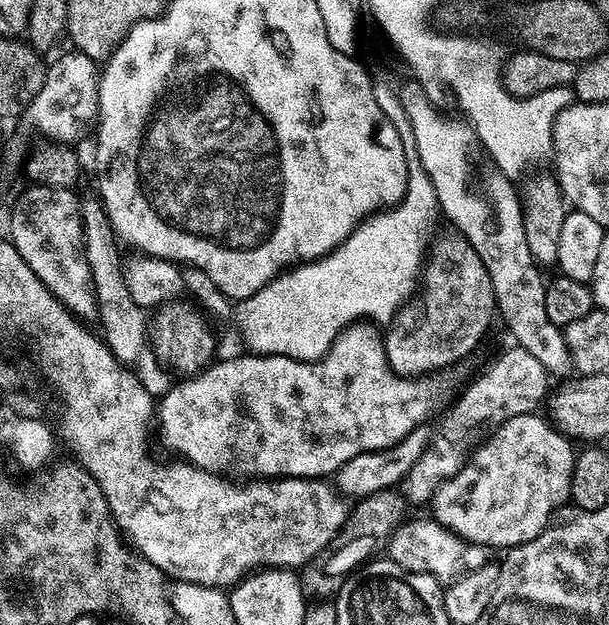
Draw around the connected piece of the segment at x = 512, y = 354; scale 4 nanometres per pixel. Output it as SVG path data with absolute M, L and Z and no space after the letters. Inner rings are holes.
M509 348L487 367L486 373L480 374L459 395L458 402L447 411L446 418L438 425L438 430L429 434L426 446L422 448L422 454L412 463L412 467L400 482L400 492L406 498L407 506L425 506L429 502L431 494L438 485L451 477L464 463L471 448L470 436L482 424L497 427L516 415L535 412L539 408L537 405L541 401L543 404L547 398L548 374L540 359L528 355L528 351L523 349Z

